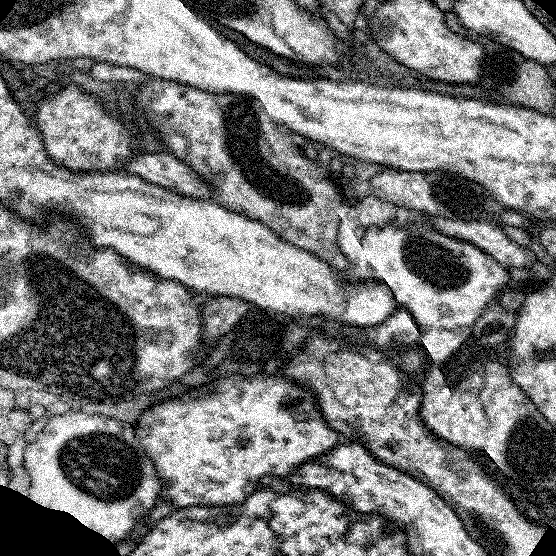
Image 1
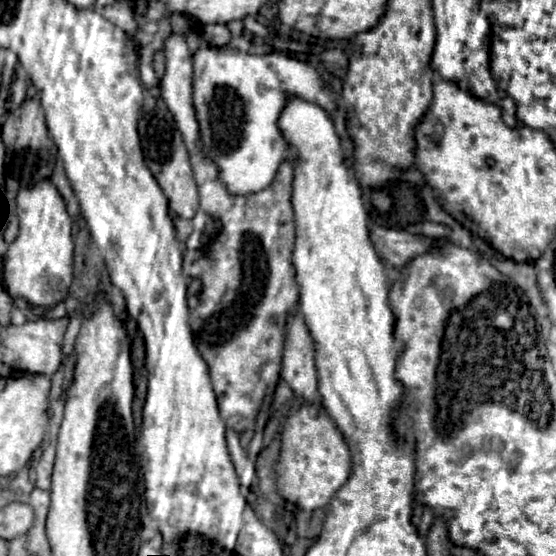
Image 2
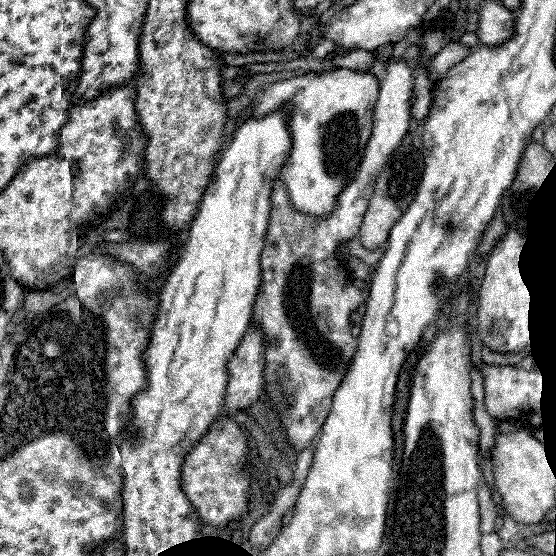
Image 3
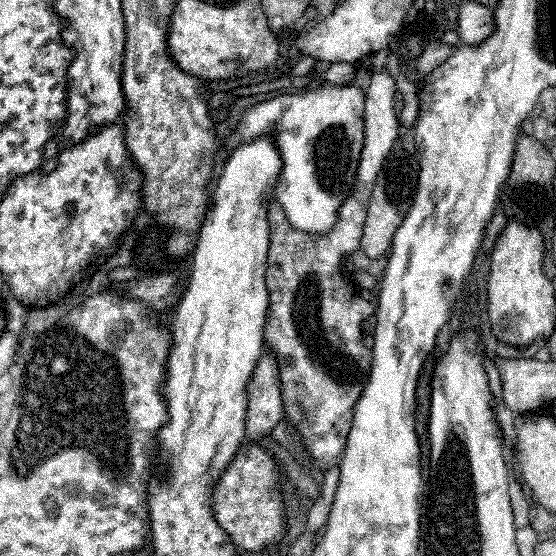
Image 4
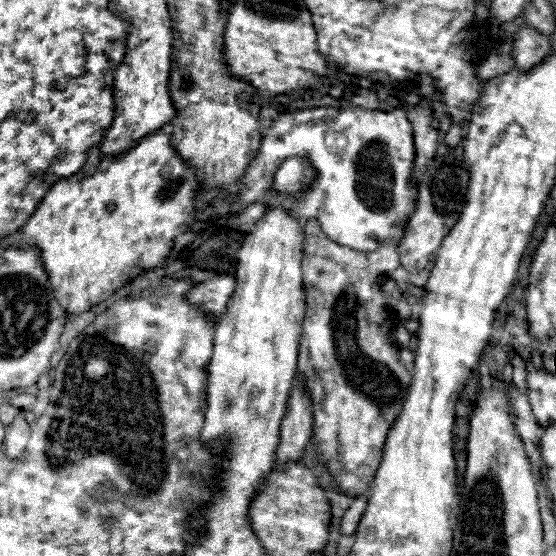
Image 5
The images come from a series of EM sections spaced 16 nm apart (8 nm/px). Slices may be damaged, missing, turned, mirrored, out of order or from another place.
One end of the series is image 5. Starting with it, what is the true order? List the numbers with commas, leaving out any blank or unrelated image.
5, 1, 2, 4, 3

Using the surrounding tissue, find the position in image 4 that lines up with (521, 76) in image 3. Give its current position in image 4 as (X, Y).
(505, 69)

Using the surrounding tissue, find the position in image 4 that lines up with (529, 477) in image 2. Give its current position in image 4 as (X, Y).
(35, 523)

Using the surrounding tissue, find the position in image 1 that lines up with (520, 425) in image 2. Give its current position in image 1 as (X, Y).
(3, 330)

